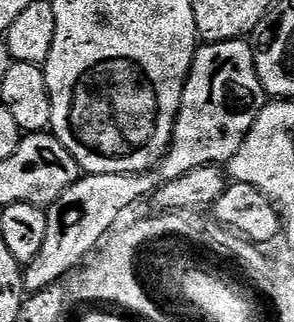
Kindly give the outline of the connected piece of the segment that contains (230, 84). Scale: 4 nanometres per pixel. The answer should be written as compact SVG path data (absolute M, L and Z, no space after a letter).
M247 38L231 39L221 43L204 43L192 58L192 68L188 80L184 82L180 111L176 114L176 128L172 130L172 142L168 144L168 151L158 166L138 175L85 174L70 189L66 189L66 193L62 193L62 197L58 197L58 201L47 208L46 242L42 245L41 252L38 253L38 257L34 257L34 261L30 261L23 268L25 292L45 291L48 287L57 286L63 275L71 276L85 262L83 259L103 244L107 230L114 224L118 213L121 213L126 205L131 205L139 199L147 200L161 183L174 181L182 177L182 173L190 173L190 169L227 164L228 160L234 157L234 153L238 153L244 136L250 133L258 113L262 113L265 102L266 92L262 81L256 75L256 53L253 44Z

